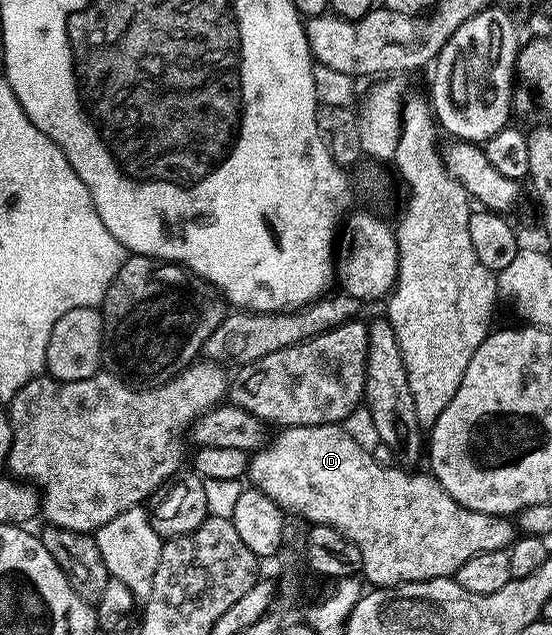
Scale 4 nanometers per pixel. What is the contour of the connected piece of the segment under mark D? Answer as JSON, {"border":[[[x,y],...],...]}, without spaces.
{"border":[[[328,423],[327,425],[299,425],[298,427],[282,427],[276,433],[277,436],[270,438],[268,442],[252,452],[251,458],[248,460],[247,479],[250,479],[252,486],[256,490],[267,493],[267,497],[271,497],[271,501],[275,501],[281,506],[282,511],[297,515],[302,515],[306,519],[306,524],[316,525],[322,523],[331,529],[335,529],[343,537],[347,537],[347,541],[351,541],[359,549],[361,554],[361,570],[366,584],[372,585],[374,588],[379,587],[398,587],[400,583],[418,583],[419,581],[427,581],[428,579],[447,579],[456,576],[459,565],[463,565],[463,561],[467,561],[467,557],[475,557],[475,553],[489,553],[491,551],[504,551],[508,549],[519,538],[516,522],[512,518],[503,515],[484,515],[478,511],[467,509],[463,505],[459,505],[459,501],[455,501],[455,497],[451,497],[443,489],[443,485],[438,479],[434,479],[432,474],[412,475],[409,471],[400,471],[400,466],[394,465],[384,467],[379,461],[372,456],[369,449],[361,448],[347,432],[344,431],[341,423]]]}

